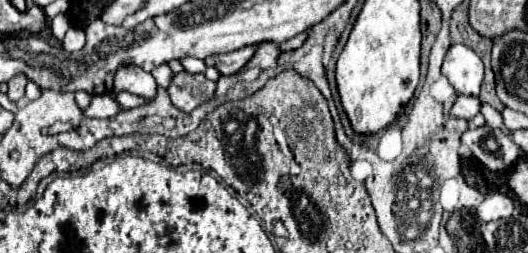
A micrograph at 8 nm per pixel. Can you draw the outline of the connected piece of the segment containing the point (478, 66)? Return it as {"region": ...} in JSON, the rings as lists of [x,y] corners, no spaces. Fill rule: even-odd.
{"region":[[[454,42],[448,48],[442,64],[442,74],[448,78],[448,82],[458,94],[468,94],[468,96],[480,94],[484,66],[480,56],[466,44]]]}

